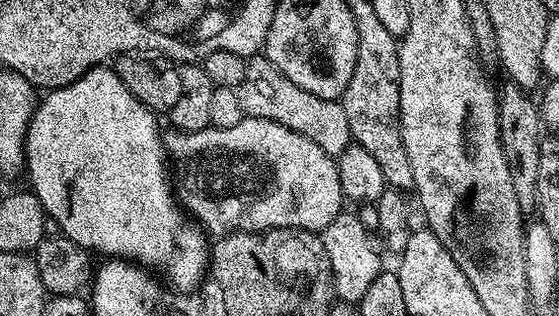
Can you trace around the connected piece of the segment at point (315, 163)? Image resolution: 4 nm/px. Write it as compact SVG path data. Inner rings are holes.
M243 117L238 125L230 128L211 126L204 131L173 130L171 134L163 136L162 147L170 164L175 202L184 211L188 210L209 236L219 237L237 231L272 231L275 227L297 227L323 233L345 206L336 159L310 141L310 137L302 137L302 133L294 133L294 129L278 125L278 121Z

